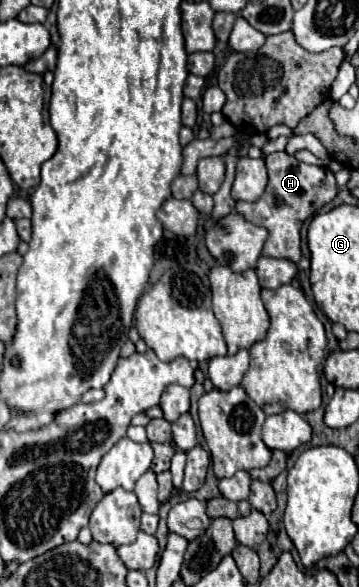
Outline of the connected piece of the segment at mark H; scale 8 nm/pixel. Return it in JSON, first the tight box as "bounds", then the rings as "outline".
{"bounds":[237,152,337,262],"outline":[[[275,152],[265,156],[265,164],[269,170],[269,184],[263,196],[255,202],[237,202],[237,210],[245,216],[245,220],[261,224],[269,230],[269,238],[263,248],[265,256],[299,262],[301,258],[299,230],[309,216],[313,216],[321,206],[325,206],[337,196],[335,176],[329,168],[299,162],[287,152]]]}

